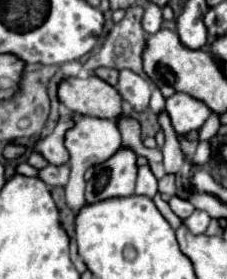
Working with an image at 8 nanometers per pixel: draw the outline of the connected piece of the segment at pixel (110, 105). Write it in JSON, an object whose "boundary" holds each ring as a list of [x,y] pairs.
{"boundary":[[[96,75],[62,81],[58,87],[58,99],[72,113],[80,115],[100,119],[120,119],[124,115],[120,93]]]}

